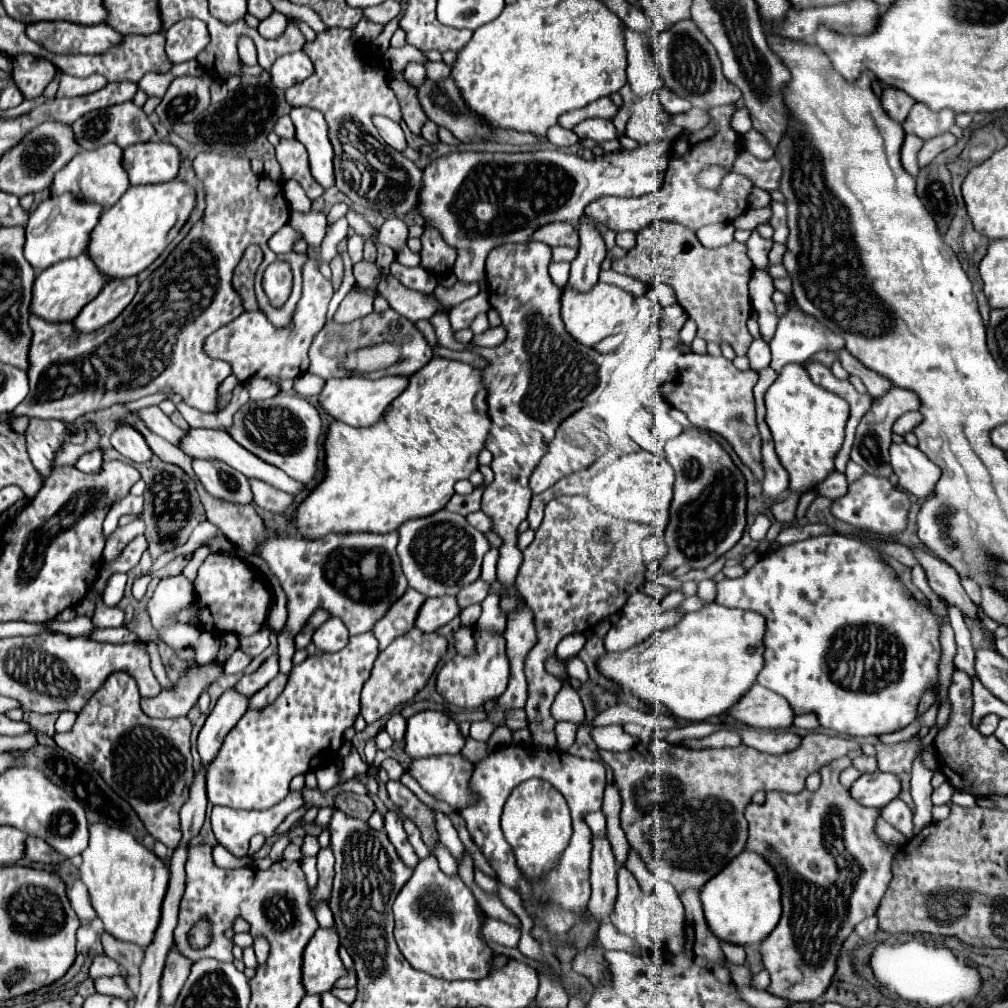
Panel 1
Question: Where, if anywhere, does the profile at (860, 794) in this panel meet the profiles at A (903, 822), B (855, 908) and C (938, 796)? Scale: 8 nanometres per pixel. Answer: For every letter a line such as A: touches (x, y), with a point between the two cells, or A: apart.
A: touches (890, 801)
B: touches (861, 804)
C: apart

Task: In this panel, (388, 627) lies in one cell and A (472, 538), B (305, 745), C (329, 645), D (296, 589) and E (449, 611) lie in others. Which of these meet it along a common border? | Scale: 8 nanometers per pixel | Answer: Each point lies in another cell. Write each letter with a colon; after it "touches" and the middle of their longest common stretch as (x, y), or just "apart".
A: touches (417, 590)
B: touches (376, 639)
C: apart
D: touches (388, 608)
E: touches (418, 611)

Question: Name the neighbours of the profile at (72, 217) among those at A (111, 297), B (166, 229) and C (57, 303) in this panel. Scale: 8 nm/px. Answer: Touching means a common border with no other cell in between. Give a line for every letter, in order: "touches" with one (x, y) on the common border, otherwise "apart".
A: apart
B: touches (93, 229)
C: touches (61, 261)

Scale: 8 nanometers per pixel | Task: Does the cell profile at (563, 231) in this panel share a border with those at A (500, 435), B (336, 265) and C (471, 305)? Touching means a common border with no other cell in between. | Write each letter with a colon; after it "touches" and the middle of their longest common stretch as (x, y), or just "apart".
A: touches (541, 242)
B: apart
C: apart

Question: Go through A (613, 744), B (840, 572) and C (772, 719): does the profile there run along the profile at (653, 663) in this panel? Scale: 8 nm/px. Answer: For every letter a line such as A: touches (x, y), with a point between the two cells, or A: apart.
A: apart
B: touches (764, 632)
C: touches (740, 698)

